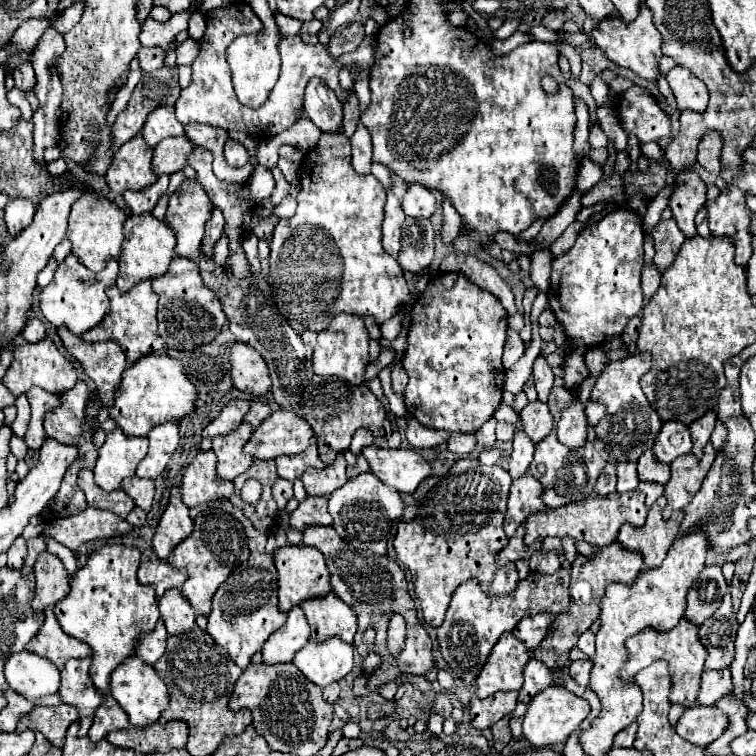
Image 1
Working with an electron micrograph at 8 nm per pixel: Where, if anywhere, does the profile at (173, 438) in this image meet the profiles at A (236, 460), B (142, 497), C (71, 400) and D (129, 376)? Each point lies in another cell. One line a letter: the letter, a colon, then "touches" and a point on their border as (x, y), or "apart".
A: apart
B: touches (144, 477)
C: apart
D: touches (160, 424)

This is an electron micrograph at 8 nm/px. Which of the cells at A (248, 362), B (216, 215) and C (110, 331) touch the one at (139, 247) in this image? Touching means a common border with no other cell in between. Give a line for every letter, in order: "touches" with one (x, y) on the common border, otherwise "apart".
A: apart
B: apart
C: touches (132, 286)

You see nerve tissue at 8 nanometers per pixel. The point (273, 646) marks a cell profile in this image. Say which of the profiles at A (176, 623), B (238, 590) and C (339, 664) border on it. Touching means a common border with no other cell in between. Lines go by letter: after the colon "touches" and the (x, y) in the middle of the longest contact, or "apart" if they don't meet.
A: apart
B: touches (274, 630)
C: touches (299, 650)

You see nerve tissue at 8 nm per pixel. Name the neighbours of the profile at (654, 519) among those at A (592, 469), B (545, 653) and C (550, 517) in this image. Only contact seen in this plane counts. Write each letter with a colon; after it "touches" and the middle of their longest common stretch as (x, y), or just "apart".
A: apart
B: touches (633, 550)
C: touches (632, 524)

